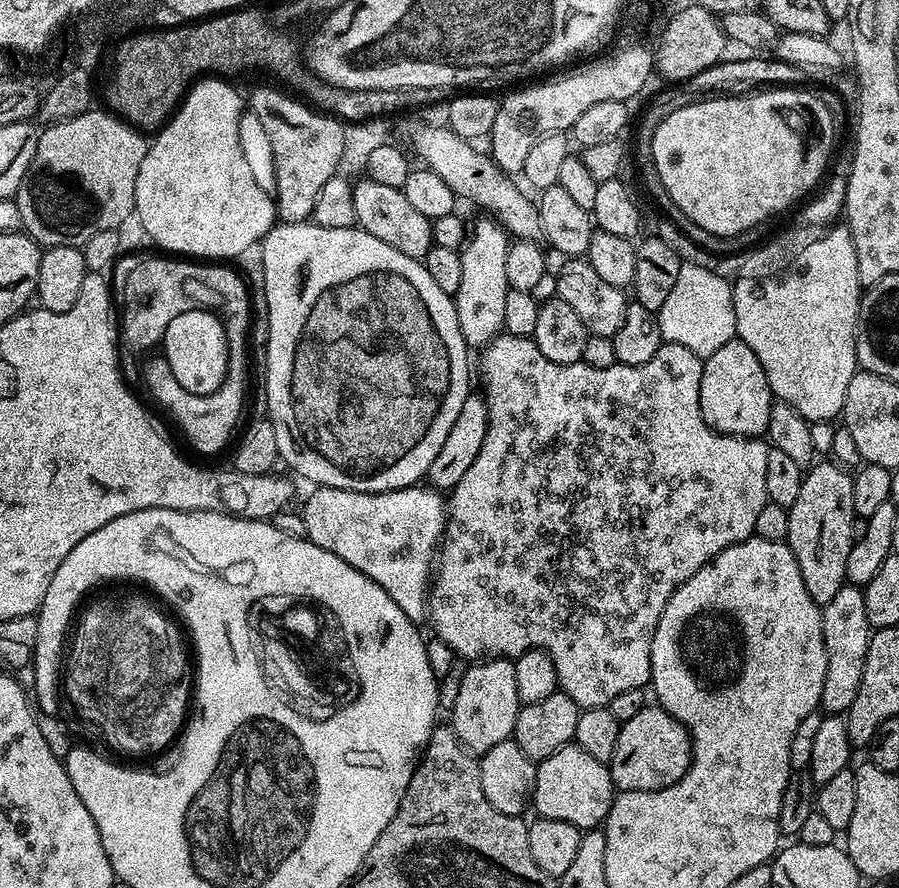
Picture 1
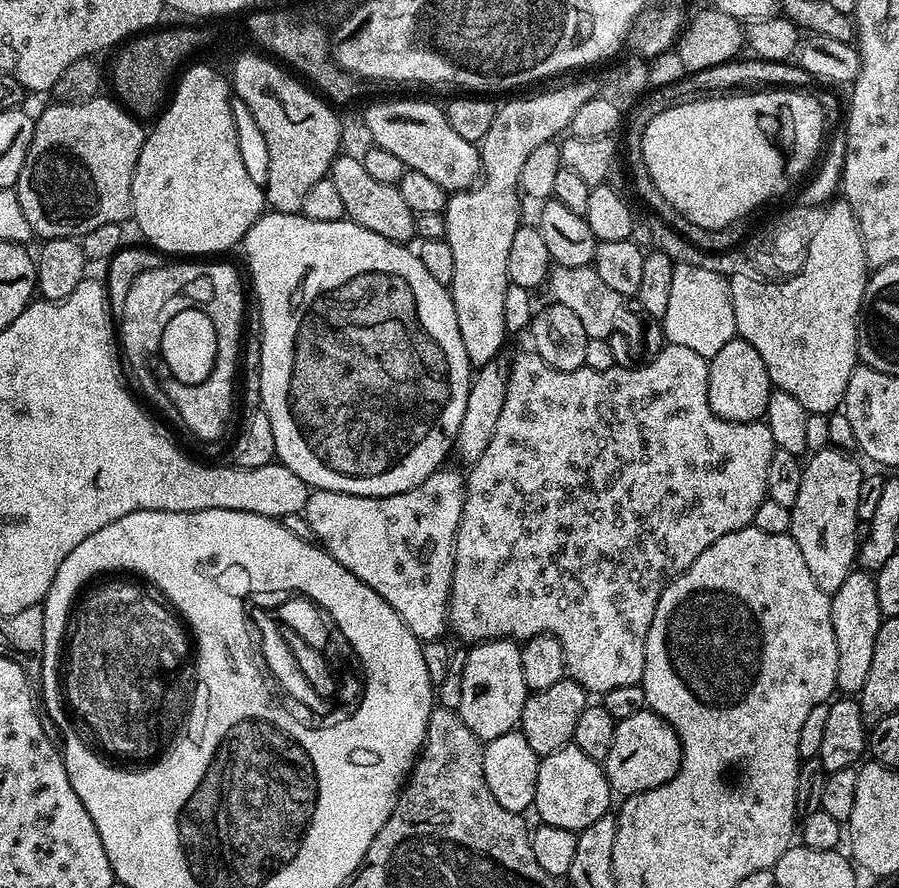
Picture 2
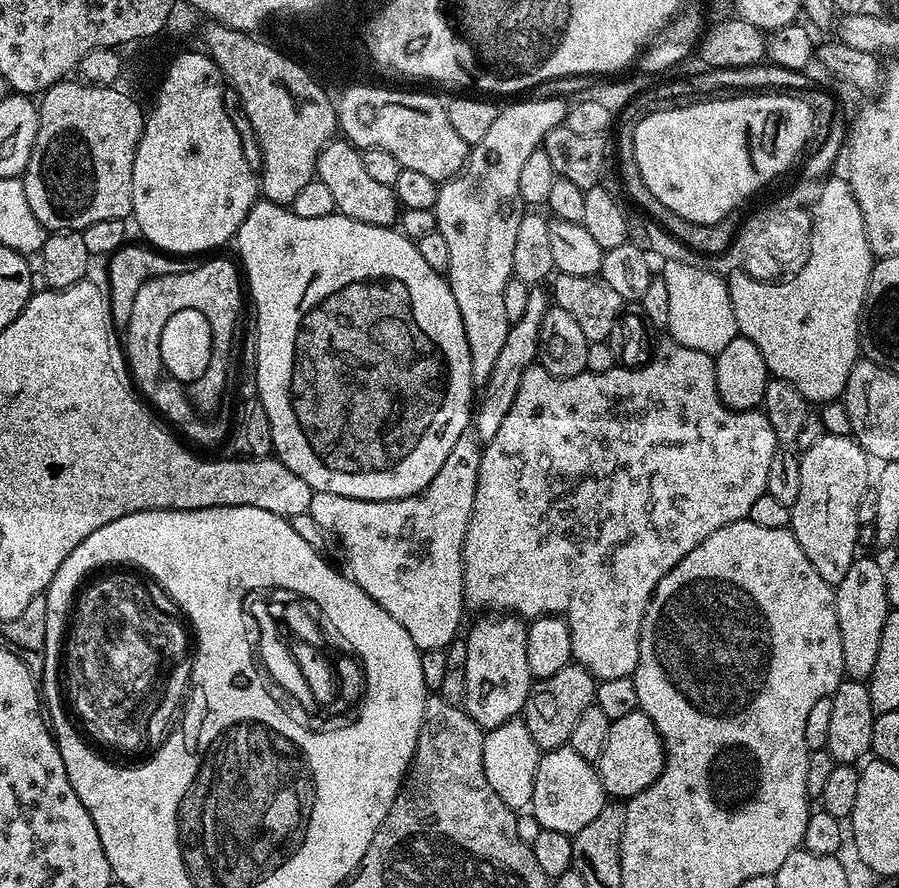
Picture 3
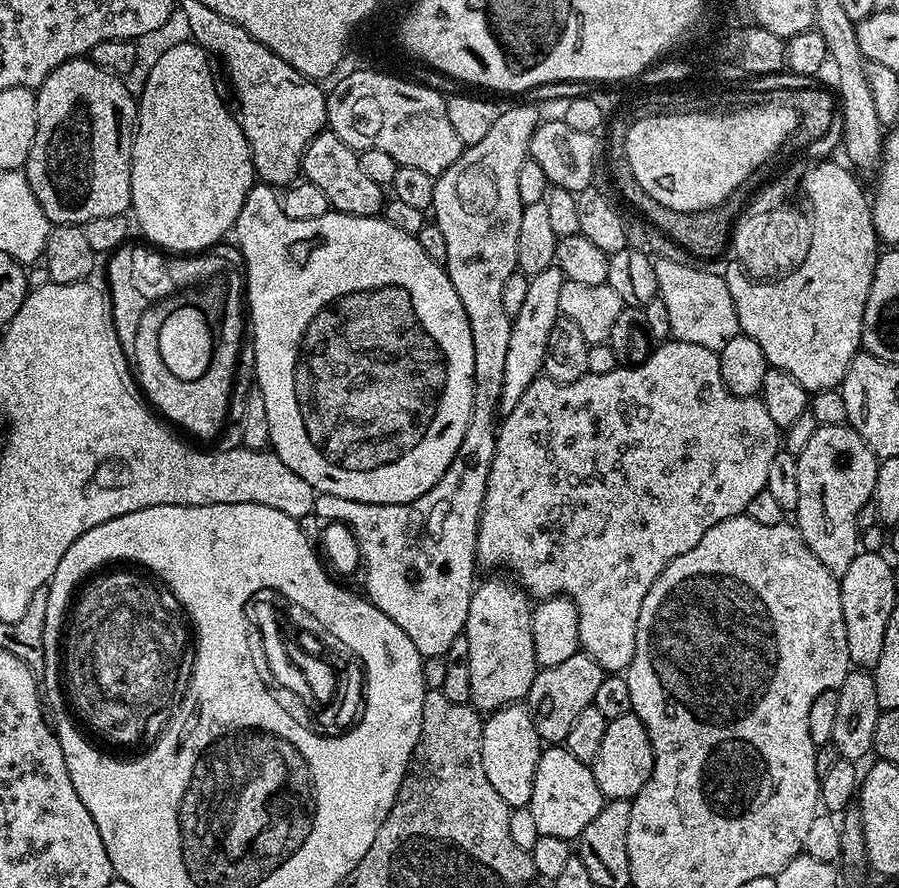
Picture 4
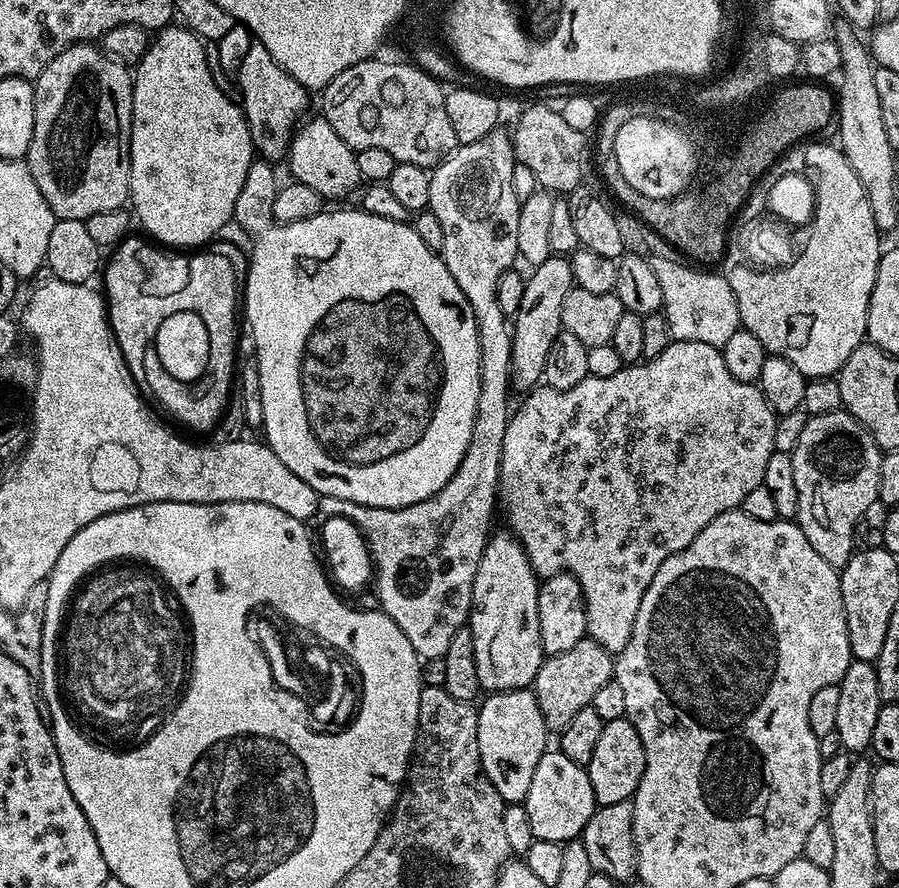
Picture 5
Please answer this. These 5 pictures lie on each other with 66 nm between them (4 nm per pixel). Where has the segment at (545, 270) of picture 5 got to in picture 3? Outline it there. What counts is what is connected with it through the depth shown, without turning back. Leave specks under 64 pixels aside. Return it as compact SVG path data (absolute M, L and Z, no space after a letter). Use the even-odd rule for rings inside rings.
M536 286L530 291L530 299L526 301L526 314L518 318L518 322L509 324L506 334L506 343L498 353L498 359L494 362L494 371L490 378L482 386L478 396L478 411L474 416L474 431L481 442L487 442L498 434L506 414L510 414L510 406L514 406L514 398L518 394L518 386L522 382L522 374L531 364L537 363L540 351L540 331L542 330L542 318L550 307L550 296L543 287Z

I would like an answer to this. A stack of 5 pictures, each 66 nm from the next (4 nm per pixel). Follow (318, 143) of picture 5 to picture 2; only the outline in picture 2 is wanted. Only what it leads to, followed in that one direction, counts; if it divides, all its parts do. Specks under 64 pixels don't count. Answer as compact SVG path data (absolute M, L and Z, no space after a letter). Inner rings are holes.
M337 155L332 164L330 178L342 197L345 217L355 220L366 230L374 230L374 234L382 234L382 238L392 240L395 244L407 245L408 239L416 236L416 213L406 206L399 187L386 182L377 182L370 174L366 174L363 163L352 156Z

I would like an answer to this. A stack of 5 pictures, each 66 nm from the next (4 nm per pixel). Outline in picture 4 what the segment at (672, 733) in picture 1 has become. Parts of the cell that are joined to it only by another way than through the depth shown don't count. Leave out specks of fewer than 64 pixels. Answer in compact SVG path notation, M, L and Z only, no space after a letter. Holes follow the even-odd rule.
M623 716L608 721L598 758L594 758L590 766L605 801L631 800L642 790L642 786L646 786L654 770L653 739L653 733L646 730L646 726L637 716Z

